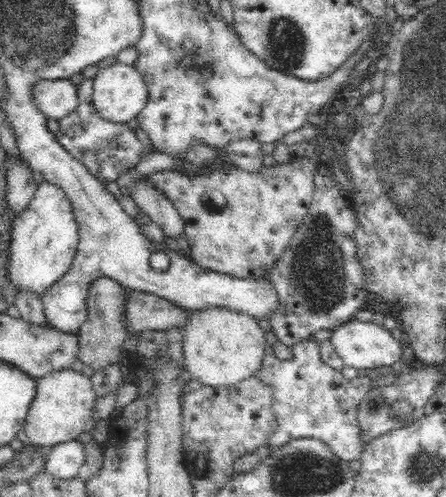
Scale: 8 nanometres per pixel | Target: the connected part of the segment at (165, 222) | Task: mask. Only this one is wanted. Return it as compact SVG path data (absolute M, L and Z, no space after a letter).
M138 182L131 189L130 196L136 202L136 206L150 216L169 240L178 240L178 238L186 236L182 215L172 201L152 188L149 182Z

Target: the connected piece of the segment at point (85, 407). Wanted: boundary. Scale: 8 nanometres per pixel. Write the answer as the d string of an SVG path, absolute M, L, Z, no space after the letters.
M72 369L54 370L36 379L34 398L30 403L23 428L28 437L28 445L47 449L77 440L83 432L91 431L95 424L92 416L96 399L91 378L84 373Z

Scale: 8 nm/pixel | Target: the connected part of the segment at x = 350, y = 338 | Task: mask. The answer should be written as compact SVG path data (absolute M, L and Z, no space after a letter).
M352 318L346 321L338 329L333 330L330 338L330 343L334 347L340 359L344 361L344 365L354 369L373 369L393 367L394 364L411 357L409 346L406 341L396 340L392 336L386 326L374 324L374 322L359 322L357 319Z

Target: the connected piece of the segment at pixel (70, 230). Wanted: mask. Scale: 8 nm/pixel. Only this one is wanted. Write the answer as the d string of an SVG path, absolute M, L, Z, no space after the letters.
M45 180L39 184L28 208L12 219L5 266L7 283L16 294L27 293L38 299L44 298L50 290L50 286L56 284L70 270L76 254L77 242L78 233L69 200L62 190Z

